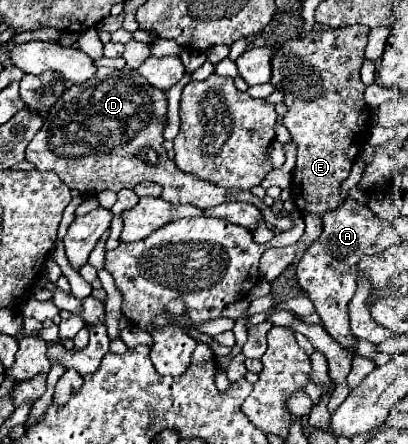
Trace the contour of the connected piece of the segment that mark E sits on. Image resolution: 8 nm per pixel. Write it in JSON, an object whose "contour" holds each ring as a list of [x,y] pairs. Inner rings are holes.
{"contour":[[[364,25],[316,29],[300,39],[288,41],[284,47],[272,49],[270,83],[284,91],[288,113],[282,123],[298,143],[298,159],[292,171],[292,199],[304,217],[306,231],[296,245],[264,251],[260,275],[266,281],[280,277],[292,265],[294,257],[316,241],[322,233],[322,215],[344,203],[340,183],[350,175],[370,135],[370,109],[364,101],[366,85],[360,81],[368,31]]]}

